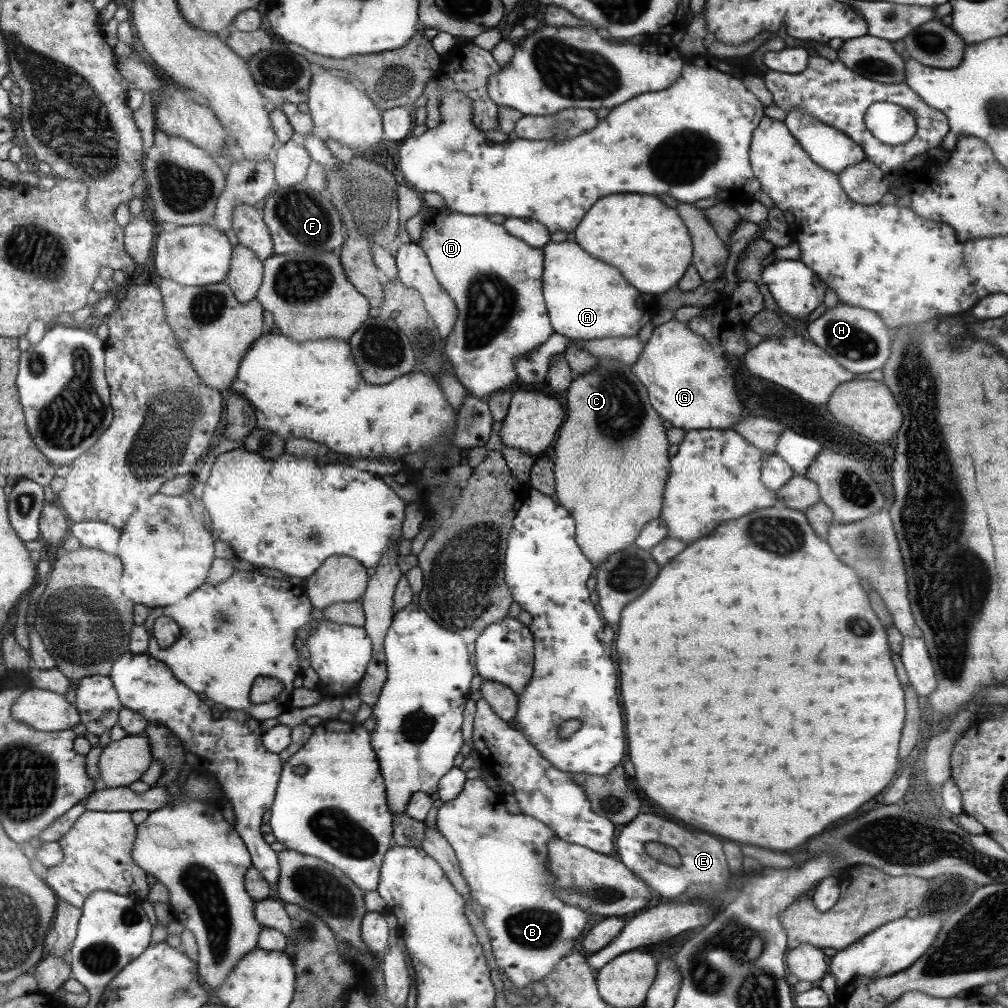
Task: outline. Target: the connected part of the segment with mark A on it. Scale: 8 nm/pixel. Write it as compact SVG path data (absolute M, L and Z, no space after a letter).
M550 241L544 250L544 296L553 330L574 341L636 337L658 312L654 294L630 286L622 274L596 260L576 241Z

